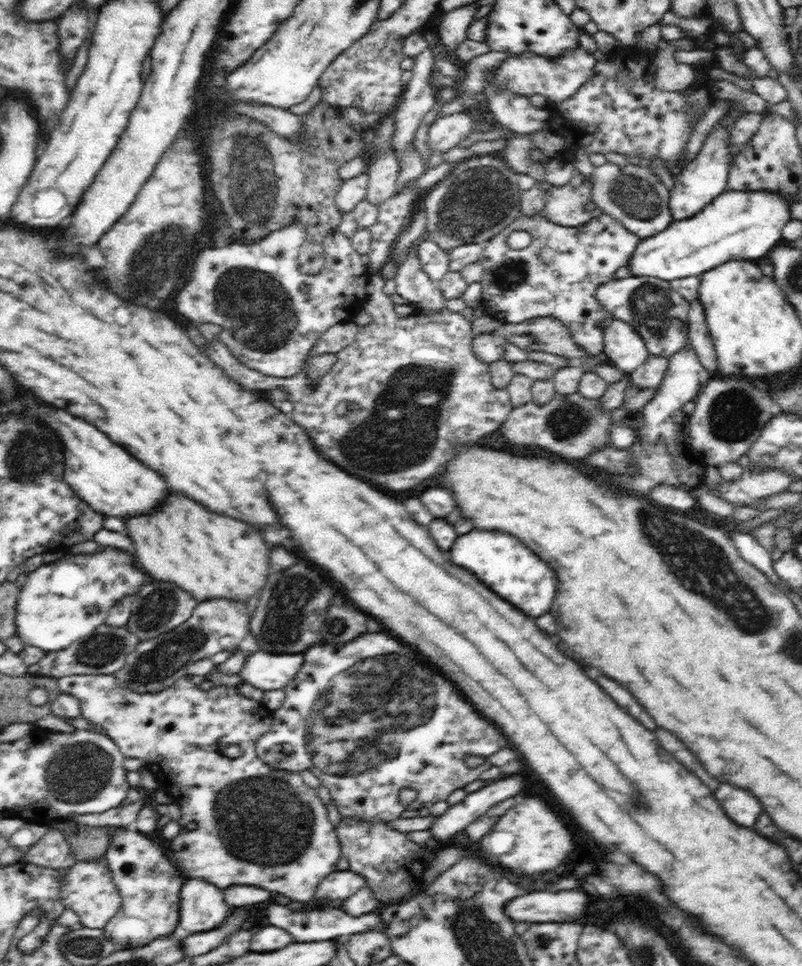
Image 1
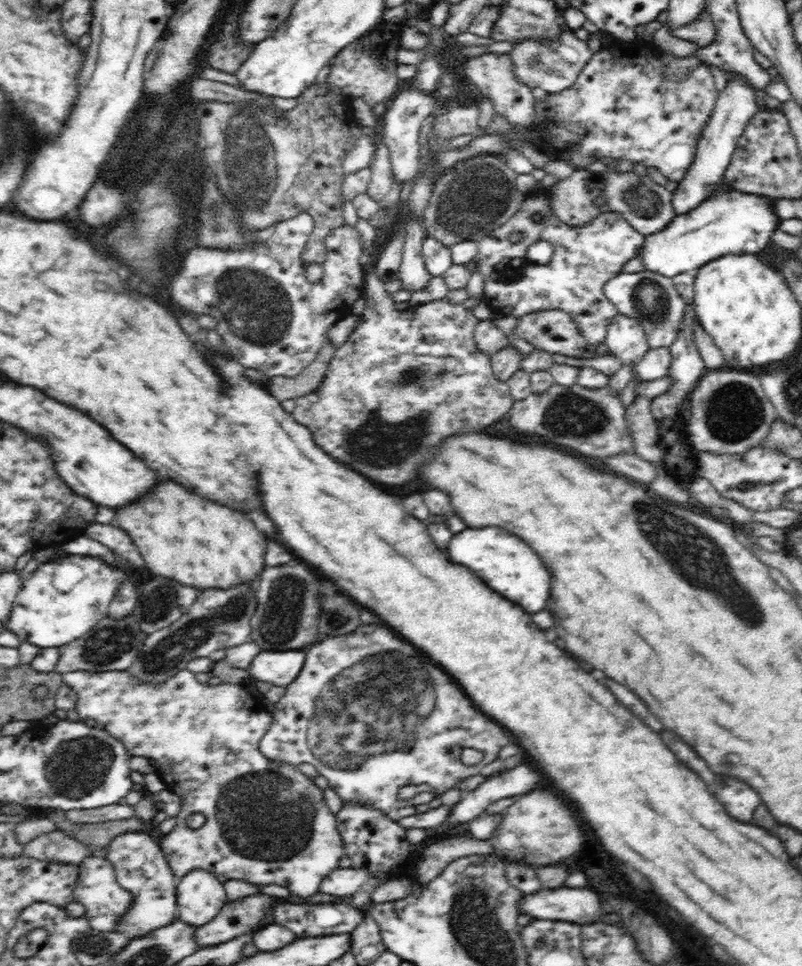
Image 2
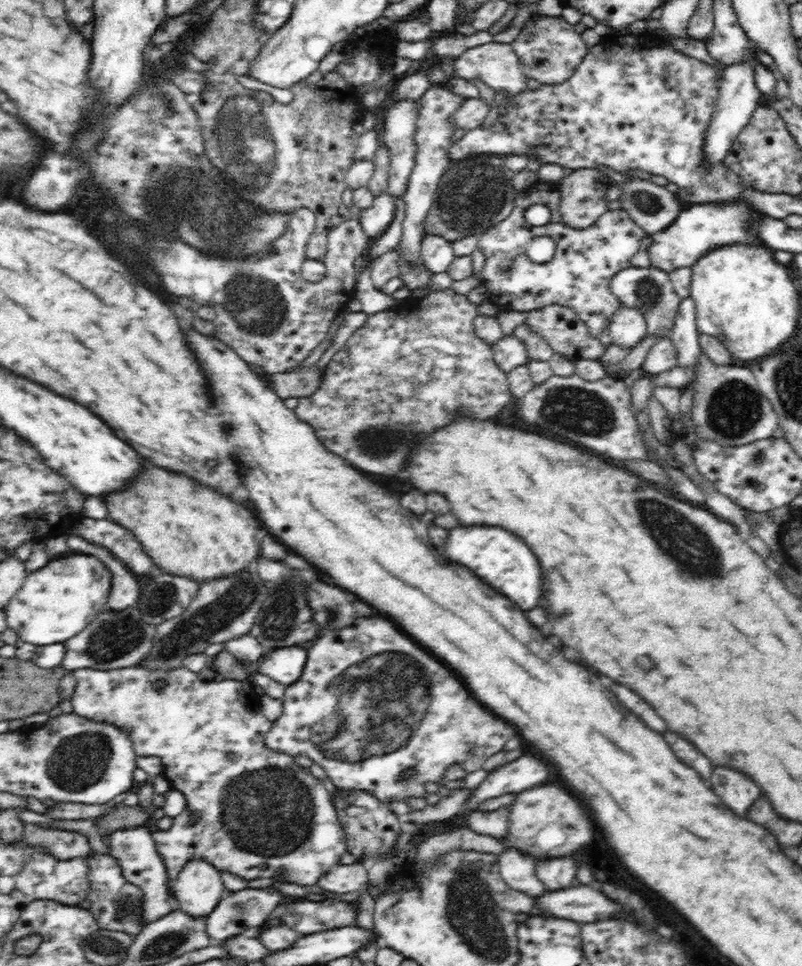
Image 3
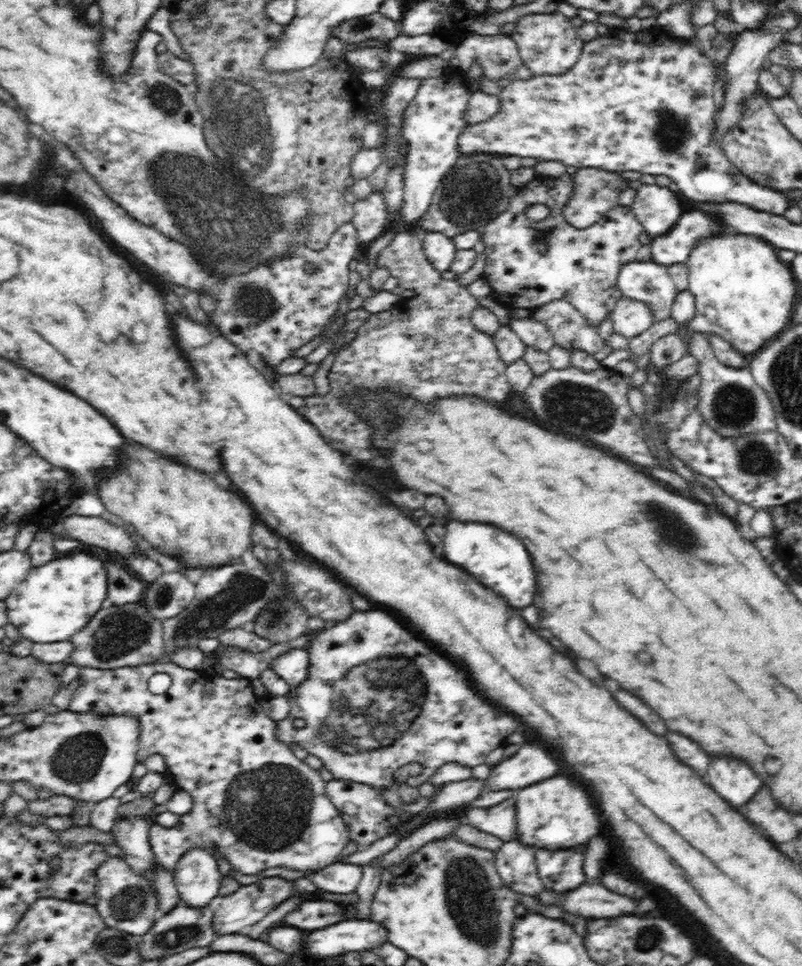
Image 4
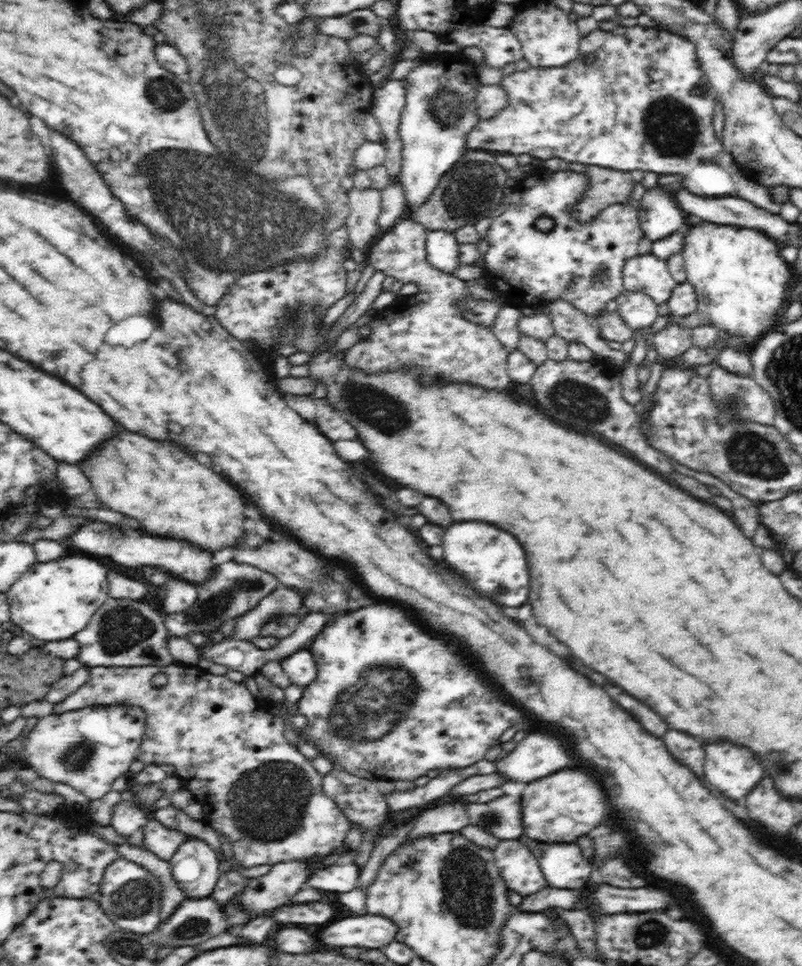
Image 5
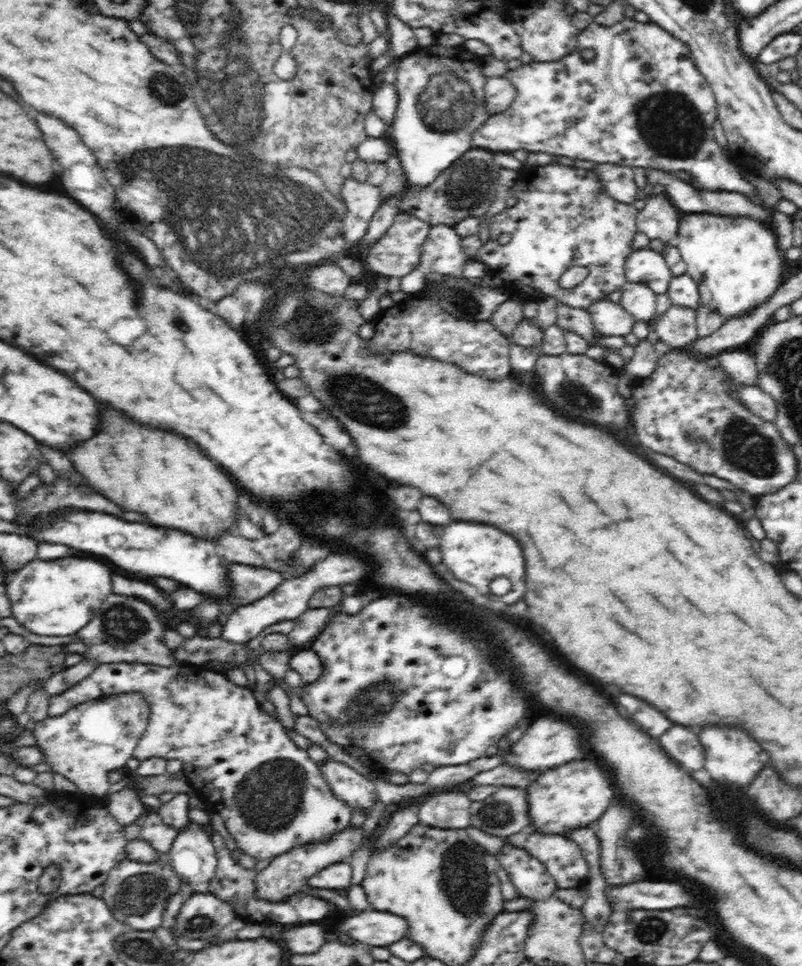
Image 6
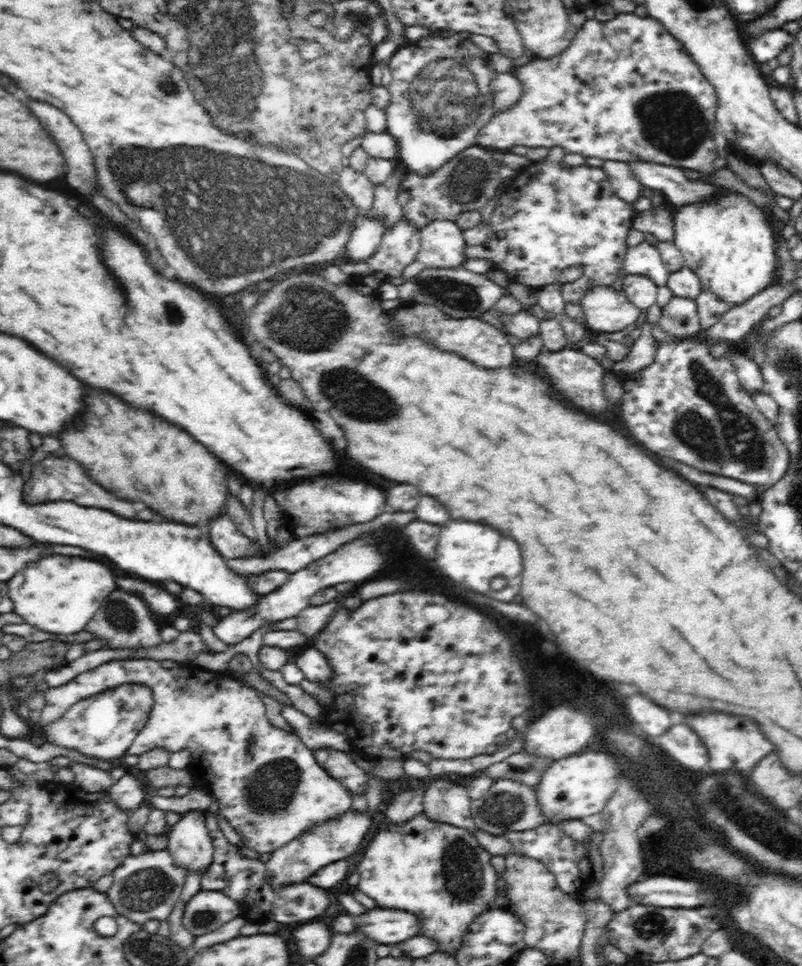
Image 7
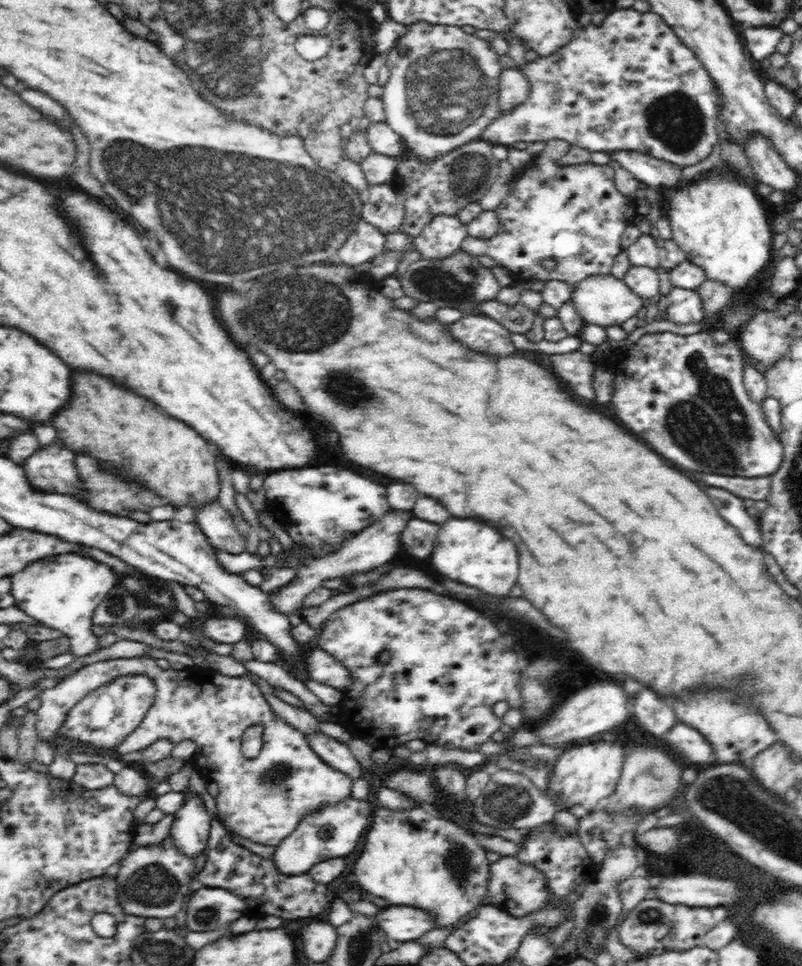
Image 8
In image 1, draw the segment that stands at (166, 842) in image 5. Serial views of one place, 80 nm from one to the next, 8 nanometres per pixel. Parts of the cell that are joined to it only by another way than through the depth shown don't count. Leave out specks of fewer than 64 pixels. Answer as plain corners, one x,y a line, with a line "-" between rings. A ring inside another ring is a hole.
186,673
186,676
178,678
172,686
164,688
160,692
144,692
144,694
138,694
127,688
122,688
118,679
113,674
72,674
72,676
57,678
57,685
60,692
71,694
74,698
78,699
82,717
86,718
90,723
103,728
106,734
116,743
120,752
124,754
124,757
141,760
145,764
150,776
158,784
158,787
173,797
179,805
181,810
179,826
182,829
178,832
178,836
171,841
171,850
168,853
184,878
199,878
200,880
211,882
220,890
224,890
230,885
234,886
234,884
258,886
258,888
264,888
264,890
270,890
270,892
278,892
278,894
290,898
292,902
310,902
314,898
314,892
316,892
318,884
331,872
337,870
336,864
341,857
339,838
337,837
334,825
328,819
326,806
321,803
315,789
310,788
303,781
300,773
272,768
269,764
262,762
258,758
255,743
272,726
272,713
267,710
266,705
262,701
244,697
236,691
236,687
232,686
221,685
213,686
209,690
198,689
198,685
190,681
191,677
191,675
-
228,746
238,746
242,750
242,756
228,758
224,754
-
192,821
196,822
197,828
189,831
186,830
185,826

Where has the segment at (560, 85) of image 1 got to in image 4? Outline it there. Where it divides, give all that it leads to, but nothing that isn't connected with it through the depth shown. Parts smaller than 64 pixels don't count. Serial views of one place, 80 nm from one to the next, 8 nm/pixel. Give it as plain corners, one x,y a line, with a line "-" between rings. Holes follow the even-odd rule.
556,11
552,14
530,14
521,17
511,38
516,43
521,63
536,76
562,75
570,71
581,58
584,42
578,36
576,26
568,17

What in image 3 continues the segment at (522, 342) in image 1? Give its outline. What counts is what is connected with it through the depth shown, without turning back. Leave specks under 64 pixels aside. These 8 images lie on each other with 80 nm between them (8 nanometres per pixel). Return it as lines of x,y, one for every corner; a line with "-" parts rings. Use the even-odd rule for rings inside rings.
550,304
550,306
544,306
540,310
528,311
524,323
540,338
547,340
554,352
564,354
568,358
573,359
577,357
597,360
604,354
605,346
600,343
598,338
590,336
586,323
569,306

